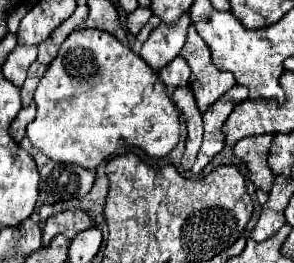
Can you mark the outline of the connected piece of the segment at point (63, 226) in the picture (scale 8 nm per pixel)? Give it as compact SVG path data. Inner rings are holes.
M64 210L60 214L54 214L46 220L46 226L42 230L42 240L44 244L50 244L50 240L56 236L56 234L64 234L68 240L72 240L78 232L90 228L92 222L88 218L86 212L82 210Z

